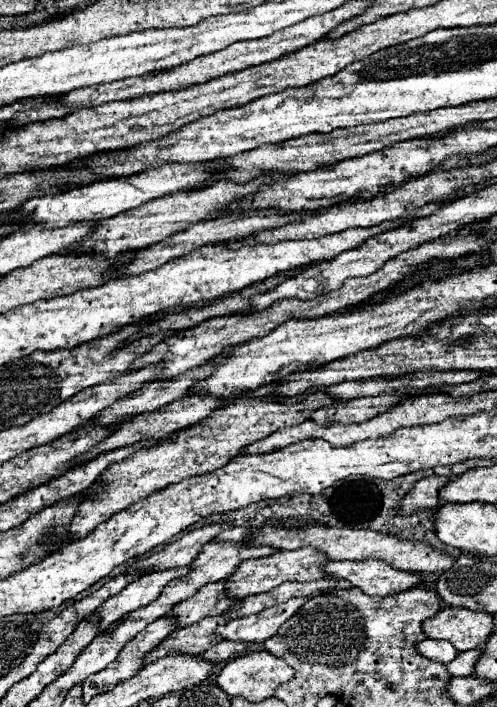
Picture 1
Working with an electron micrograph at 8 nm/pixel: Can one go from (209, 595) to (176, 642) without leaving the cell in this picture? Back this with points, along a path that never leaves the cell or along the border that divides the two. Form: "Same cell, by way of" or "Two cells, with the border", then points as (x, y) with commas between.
Two cells, with the border (175, 629), (196, 624), (196, 622), (199, 622), (204, 618), (224, 614)

